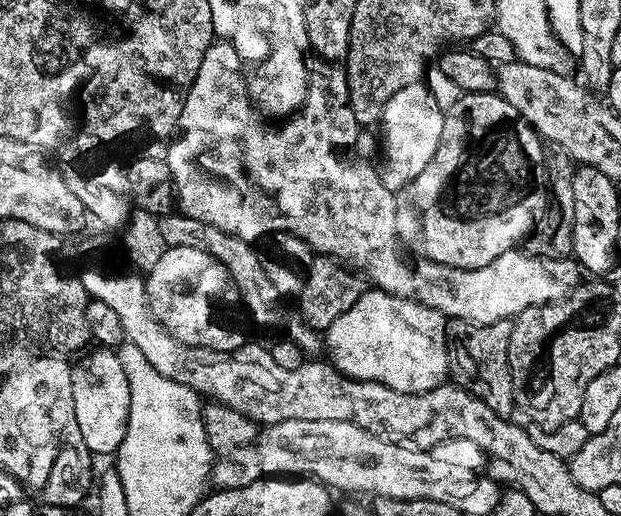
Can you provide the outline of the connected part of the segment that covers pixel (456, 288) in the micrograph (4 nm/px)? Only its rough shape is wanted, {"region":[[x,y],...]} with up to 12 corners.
{"region":[[210,43],[164,151],[176,206],[283,230],[385,294],[478,326],[558,302],[570,256],[408,256],[350,153],[346,71],[267,124]]}

